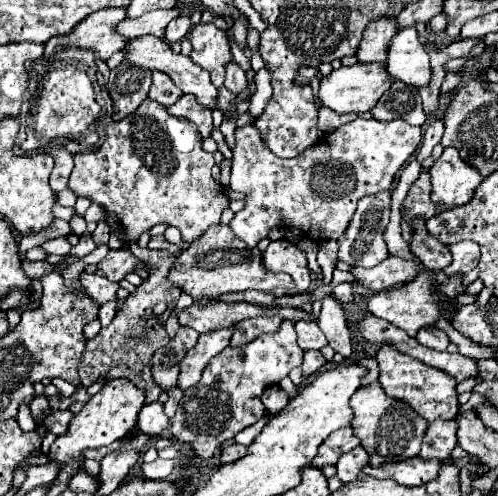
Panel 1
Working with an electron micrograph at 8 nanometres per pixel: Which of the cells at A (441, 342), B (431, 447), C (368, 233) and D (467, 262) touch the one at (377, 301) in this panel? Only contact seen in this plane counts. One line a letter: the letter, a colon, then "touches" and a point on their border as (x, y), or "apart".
A: touches (423, 327)
B: apart
C: apart
D: touches (452, 274)

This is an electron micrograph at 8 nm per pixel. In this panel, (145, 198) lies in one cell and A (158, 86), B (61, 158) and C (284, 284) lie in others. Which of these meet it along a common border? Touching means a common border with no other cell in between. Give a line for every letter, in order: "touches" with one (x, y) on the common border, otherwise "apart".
A: touches (157, 101)
B: touches (71, 171)
C: touches (206, 231)

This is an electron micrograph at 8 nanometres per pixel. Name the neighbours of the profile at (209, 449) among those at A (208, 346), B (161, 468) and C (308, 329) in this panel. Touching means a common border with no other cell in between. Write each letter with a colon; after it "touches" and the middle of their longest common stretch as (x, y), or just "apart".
A: touches (205, 366)
B: apart
C: touches (296, 338)

